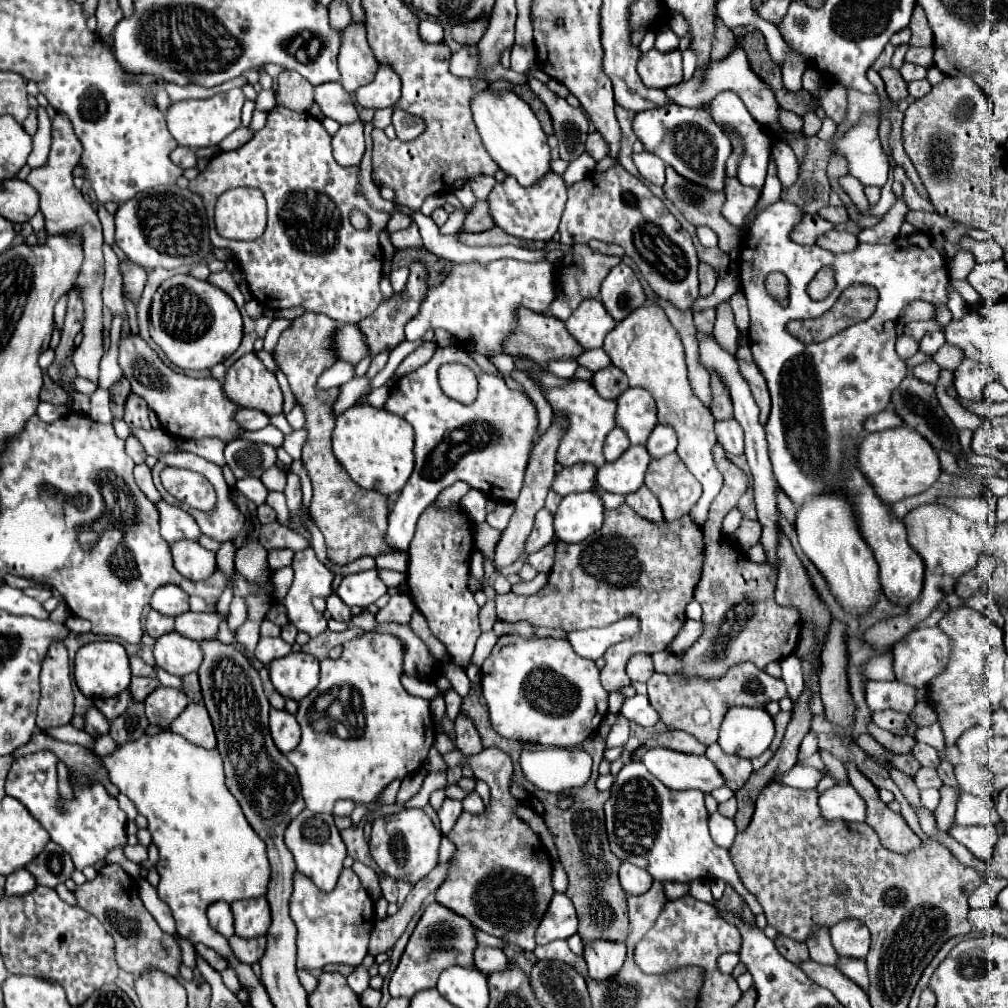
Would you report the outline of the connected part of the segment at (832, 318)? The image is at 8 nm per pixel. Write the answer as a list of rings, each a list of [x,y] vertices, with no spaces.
[[[853,285],[841,293],[833,309],[825,315],[809,321],[791,321],[787,325],[789,333],[793,333],[803,343],[825,341],[839,331],[865,321],[873,315],[877,305],[877,289],[869,285]]]

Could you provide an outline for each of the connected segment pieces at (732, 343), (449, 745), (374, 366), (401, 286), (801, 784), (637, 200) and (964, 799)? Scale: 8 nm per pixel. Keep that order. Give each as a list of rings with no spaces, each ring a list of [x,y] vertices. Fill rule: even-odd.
[[[729,301],[720,303],[716,308],[716,320],[713,335],[717,343],[732,355],[738,350],[738,329],[734,322],[734,315]]]
[[[437,733],[435,735],[435,743],[433,743],[435,747],[437,747],[437,751],[441,753],[441,755],[445,755],[445,753],[449,753],[449,751],[453,751],[455,749],[455,743],[445,735],[445,733]]]
[[[387,351],[375,355],[366,372],[366,376],[369,377],[369,379],[374,378],[385,367],[388,358],[389,358],[389,353]]]
[[[395,269],[391,273],[389,281],[391,281],[391,287],[395,293],[401,293],[405,289],[407,277],[409,277],[409,269]]]
[[[795,765],[787,773],[775,775],[773,781],[783,783],[783,785],[791,785],[791,787],[797,787],[797,789],[815,789],[819,779],[821,779],[821,773],[817,769],[805,767],[805,765]]]
[[[611,167],[605,173],[589,175],[567,191],[567,207],[561,217],[561,243],[587,243],[591,239],[615,243],[625,249],[625,255],[635,261],[651,289],[671,301],[679,309],[689,309],[699,297],[697,253],[691,235],[667,211],[663,201],[655,197],[637,177],[623,167]]]
[[[959,791],[959,803],[957,803],[957,815],[955,815],[955,827],[957,825],[987,825],[991,823],[999,831],[1003,829],[1001,817],[995,811],[993,801],[981,799],[975,795],[967,795],[965,791]]]

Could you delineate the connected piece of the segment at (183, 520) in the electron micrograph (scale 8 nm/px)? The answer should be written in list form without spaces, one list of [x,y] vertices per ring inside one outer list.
[[[159,501],[157,503],[157,511],[159,511],[159,525],[161,525],[161,535],[165,541],[173,543],[177,539],[195,539],[201,535],[195,519],[185,513],[183,509],[169,505],[167,501]]]

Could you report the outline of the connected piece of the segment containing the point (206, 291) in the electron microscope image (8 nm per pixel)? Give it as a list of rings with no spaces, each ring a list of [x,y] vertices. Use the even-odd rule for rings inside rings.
[[[175,275],[167,279],[153,295],[149,313],[151,337],[165,351],[171,363],[181,369],[211,369],[231,357],[243,339],[243,317],[235,301],[211,285],[191,275]]]

